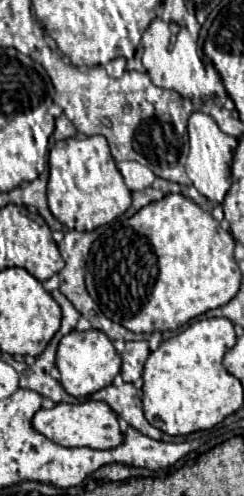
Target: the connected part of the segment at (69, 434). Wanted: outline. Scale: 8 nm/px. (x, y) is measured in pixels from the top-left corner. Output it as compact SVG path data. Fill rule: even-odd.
M87 400L81 404L57 404L51 410L41 408L33 418L33 428L39 430L49 440L53 440L55 444L61 444L67 448L85 446L93 450L113 450L121 446L121 442L125 440L119 428L117 414L113 414L113 410L105 406L105 402L95 402L95 400Z

